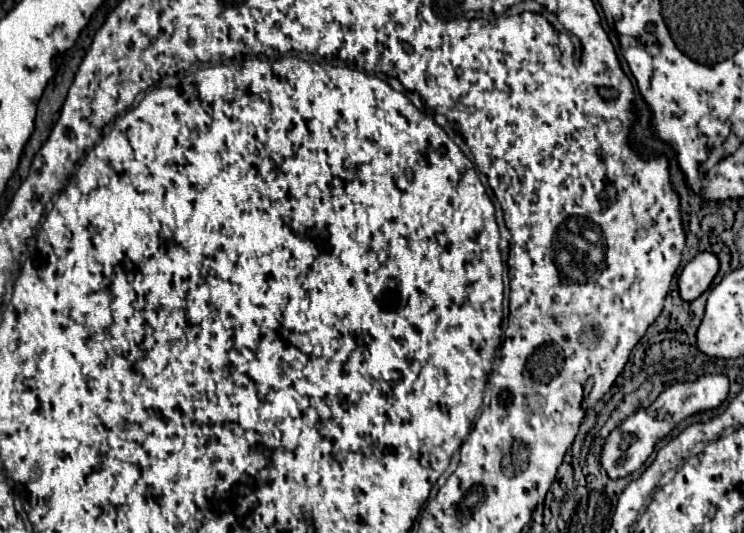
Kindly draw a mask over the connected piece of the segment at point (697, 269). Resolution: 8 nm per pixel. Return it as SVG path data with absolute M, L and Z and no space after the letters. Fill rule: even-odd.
M700 252L692 258L678 276L678 290L682 300L696 300L714 280L718 272L718 258L710 252Z

